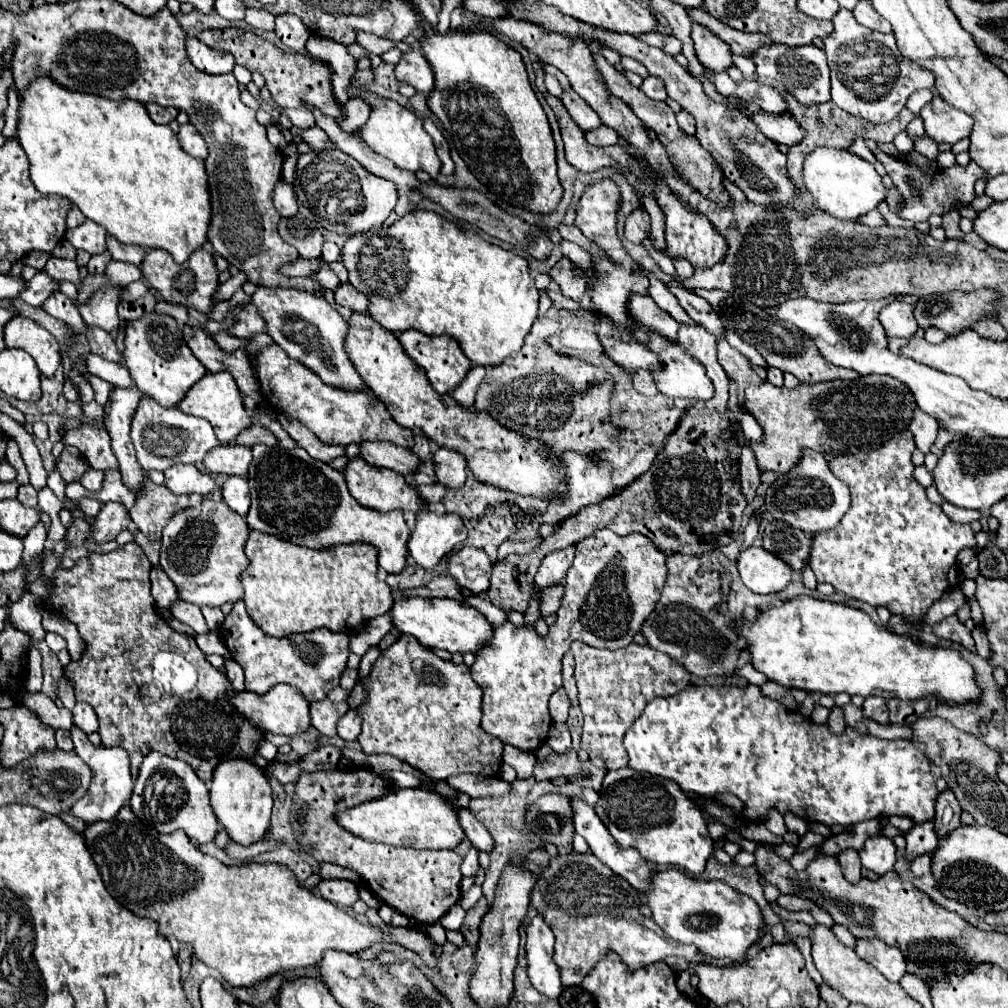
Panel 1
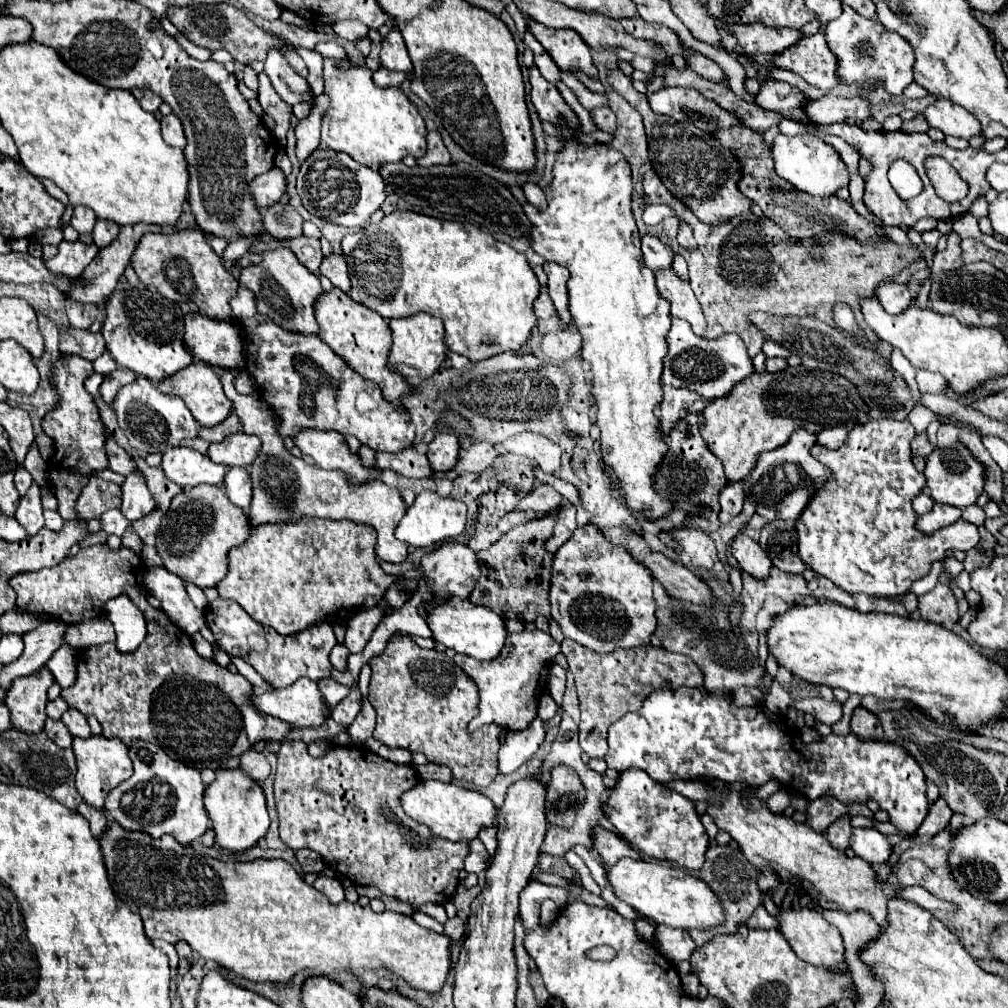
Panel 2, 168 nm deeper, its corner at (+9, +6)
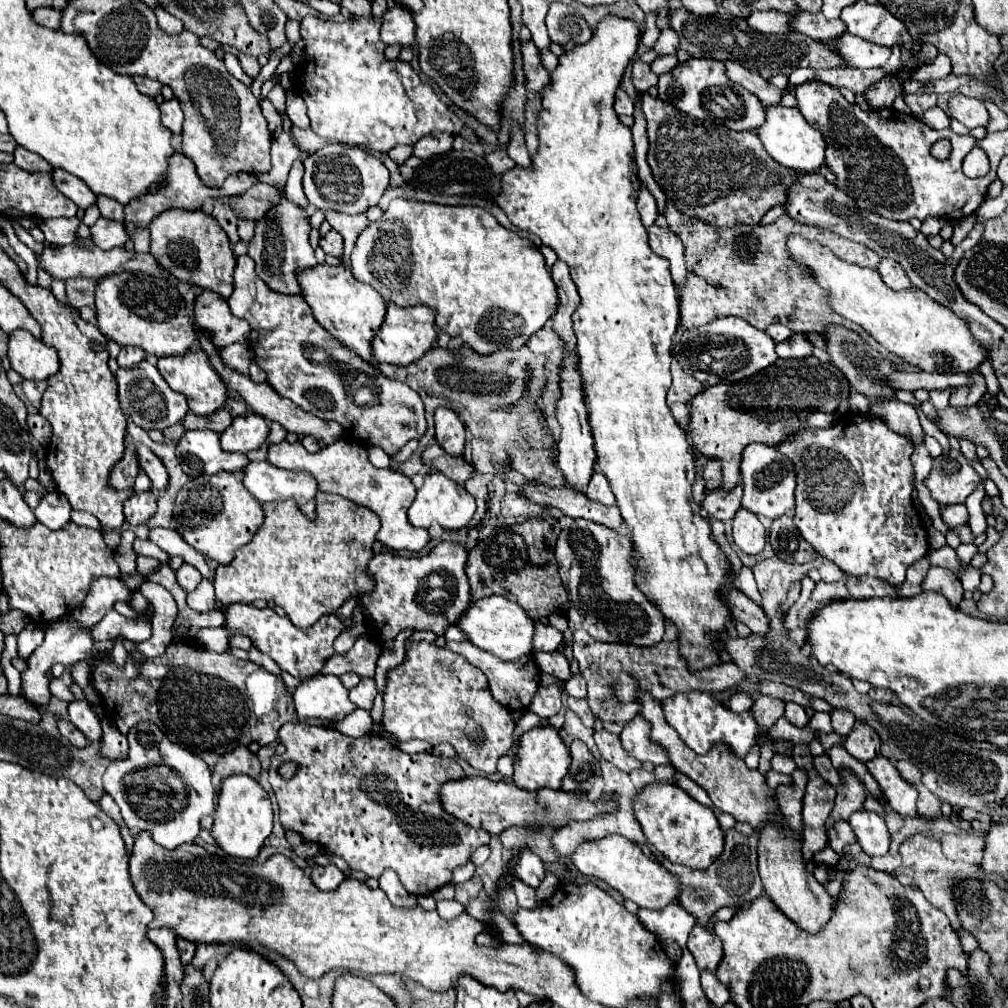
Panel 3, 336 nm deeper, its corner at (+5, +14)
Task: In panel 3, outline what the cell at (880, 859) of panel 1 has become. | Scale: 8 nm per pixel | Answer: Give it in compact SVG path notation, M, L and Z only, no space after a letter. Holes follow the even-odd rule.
M858 810L850 816L850 826L856 834L858 844L868 856L884 856L890 848L890 834L886 822L876 812Z

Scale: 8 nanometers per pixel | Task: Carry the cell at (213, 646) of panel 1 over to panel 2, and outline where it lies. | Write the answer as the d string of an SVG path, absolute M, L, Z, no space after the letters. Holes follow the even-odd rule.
M152 566L144 576L144 586L154 598L160 600L160 608L166 616L186 634L192 636L206 624L202 610L198 610L188 598L180 576L164 570L162 566Z

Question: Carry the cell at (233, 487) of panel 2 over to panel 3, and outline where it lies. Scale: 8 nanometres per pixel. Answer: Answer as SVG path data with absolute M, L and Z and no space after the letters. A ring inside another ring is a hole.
M248 462L242 482L246 490L262 504L292 498L298 506L302 506L318 492L316 480L308 472L280 470L268 462Z

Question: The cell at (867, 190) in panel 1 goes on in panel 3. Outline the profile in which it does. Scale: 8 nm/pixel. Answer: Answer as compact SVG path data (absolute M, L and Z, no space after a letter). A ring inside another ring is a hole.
M768 106L766 108L766 122L758 130L758 138L762 140L766 152L782 166L790 170L798 170L802 174L818 172L824 166L826 158L826 140L822 132L816 130L802 118L798 108L782 108L782 106Z

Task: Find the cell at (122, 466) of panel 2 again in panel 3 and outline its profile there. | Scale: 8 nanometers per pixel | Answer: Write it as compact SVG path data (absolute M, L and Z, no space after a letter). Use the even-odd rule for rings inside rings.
M144 444L136 446L136 456L138 456L140 470L146 472L148 478L152 480L152 488L154 490L164 490L166 484L168 484L168 474L166 474L166 468L162 466L162 462Z

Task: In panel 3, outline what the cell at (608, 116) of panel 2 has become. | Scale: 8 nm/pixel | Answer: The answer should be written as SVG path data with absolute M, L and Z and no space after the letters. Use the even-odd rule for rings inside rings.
M618 88L618 90L616 90L614 110L616 110L616 114L618 114L618 116L632 116L632 112L634 112L634 104L630 102L628 94L626 94L622 88Z

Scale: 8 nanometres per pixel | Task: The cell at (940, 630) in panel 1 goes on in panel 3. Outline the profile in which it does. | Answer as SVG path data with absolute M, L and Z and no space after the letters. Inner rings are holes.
M930 568L924 582L922 582L924 592L940 592L946 596L946 600L956 608L962 602L962 584L954 576L954 572L946 568Z

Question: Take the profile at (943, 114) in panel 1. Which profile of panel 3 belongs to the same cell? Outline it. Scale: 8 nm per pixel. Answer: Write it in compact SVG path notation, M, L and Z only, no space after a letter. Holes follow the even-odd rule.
M952 96L946 104L946 112L950 118L958 120L970 130L976 126L986 126L990 120L990 114L980 100L972 100L964 96Z

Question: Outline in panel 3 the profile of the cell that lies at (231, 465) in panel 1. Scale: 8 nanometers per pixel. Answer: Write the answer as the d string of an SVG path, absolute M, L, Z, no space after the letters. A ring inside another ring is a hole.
M244 414L236 416L234 422L222 432L220 444L226 452L246 454L250 450L258 450L268 438L268 424L260 414Z

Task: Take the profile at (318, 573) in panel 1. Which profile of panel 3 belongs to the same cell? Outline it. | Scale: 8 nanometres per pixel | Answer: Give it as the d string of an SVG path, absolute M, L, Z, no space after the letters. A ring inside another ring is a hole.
M320 492L316 500L314 520L290 500L262 506L264 524L256 530L254 538L238 548L230 564L216 568L214 590L220 606L234 602L252 604L256 600L274 602L284 608L296 628L304 630L320 616L338 612L352 596L360 598L360 594L368 594L374 588L368 562L374 556L372 546L380 530L378 514L346 498L328 496L324 492Z

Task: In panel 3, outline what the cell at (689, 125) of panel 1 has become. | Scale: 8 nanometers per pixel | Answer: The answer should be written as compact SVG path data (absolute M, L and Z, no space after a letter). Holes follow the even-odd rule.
M690 58L684 64L678 64L672 72L660 76L658 96L660 100L676 106L680 112L700 120L722 122L732 130L758 130L766 114L760 100L748 90L742 90L742 86L728 80L724 74L724 64L714 58Z

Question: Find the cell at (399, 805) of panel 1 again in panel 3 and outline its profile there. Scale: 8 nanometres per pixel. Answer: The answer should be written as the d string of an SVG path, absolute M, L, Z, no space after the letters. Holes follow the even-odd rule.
M464 776L458 780L446 782L440 792L440 804L446 814L466 822L472 828L482 828L488 834L500 834L510 826L542 826L542 828L558 828L564 826L568 820L588 820L600 812L612 810L614 804L600 806L596 802L588 802L578 794L566 794L562 790L542 788L536 794L526 792L514 784L506 782L492 782L488 778Z

